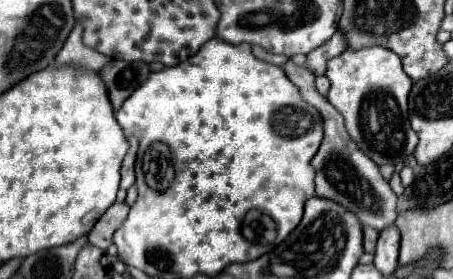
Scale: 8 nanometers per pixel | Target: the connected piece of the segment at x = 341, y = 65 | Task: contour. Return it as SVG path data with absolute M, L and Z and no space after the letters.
M364 47L358 51L346 49L342 55L338 55L328 63L326 77L332 83L328 91L328 101L346 119L346 129L354 139L354 143L358 145L358 149L362 149L378 165L396 165L412 155L418 143L418 135L412 131L408 121L408 93L412 89L412 79L402 71L398 55L394 55L384 47Z

